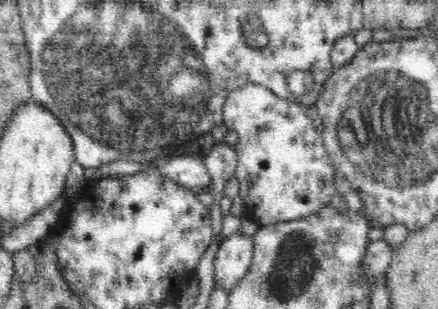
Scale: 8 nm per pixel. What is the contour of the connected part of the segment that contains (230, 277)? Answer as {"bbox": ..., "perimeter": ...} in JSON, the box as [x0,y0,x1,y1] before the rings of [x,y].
{"bbox":[213,233,253,291],"perimeter":[[[240,233],[229,235],[220,243],[213,261],[216,286],[229,291],[247,275],[253,261],[253,246],[252,235]]]}

